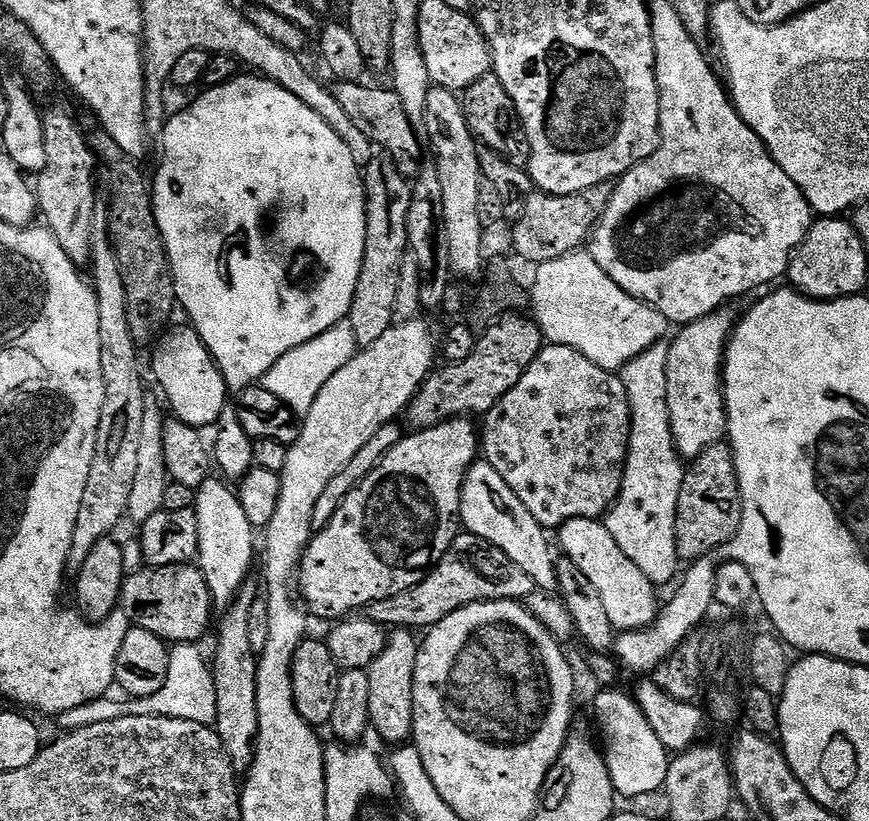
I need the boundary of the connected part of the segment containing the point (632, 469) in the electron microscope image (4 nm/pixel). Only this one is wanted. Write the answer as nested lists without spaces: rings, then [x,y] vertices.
[[[663,340],[648,347],[621,369],[632,425],[620,493],[606,513],[608,529],[614,534],[614,542],[618,542],[622,554],[626,554],[626,558],[630,558],[630,562],[657,586],[668,584],[672,579],[675,581],[678,576],[676,564],[679,565],[681,559],[676,552],[676,507],[686,471],[670,426],[666,383],[668,357],[669,343]]]

